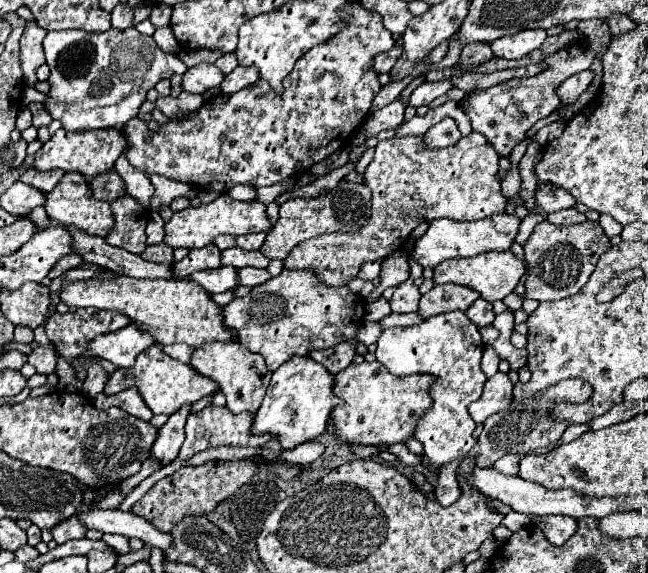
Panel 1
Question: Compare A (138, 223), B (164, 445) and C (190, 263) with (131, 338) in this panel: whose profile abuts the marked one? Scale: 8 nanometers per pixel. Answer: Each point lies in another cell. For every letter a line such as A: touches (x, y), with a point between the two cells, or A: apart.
A: apart
B: apart
C: apart

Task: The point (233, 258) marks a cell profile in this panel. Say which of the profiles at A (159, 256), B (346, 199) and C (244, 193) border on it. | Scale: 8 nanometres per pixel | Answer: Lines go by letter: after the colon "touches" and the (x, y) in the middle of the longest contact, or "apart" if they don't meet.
A: apart
B: touches (264, 255)
C: apart

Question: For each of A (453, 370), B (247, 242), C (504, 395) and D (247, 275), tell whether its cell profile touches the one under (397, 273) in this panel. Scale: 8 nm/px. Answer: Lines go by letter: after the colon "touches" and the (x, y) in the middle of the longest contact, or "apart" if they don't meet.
A: apart
B: apart
C: apart
D: apart

